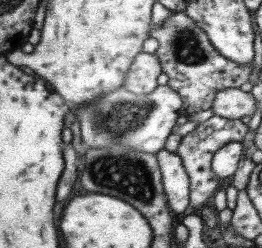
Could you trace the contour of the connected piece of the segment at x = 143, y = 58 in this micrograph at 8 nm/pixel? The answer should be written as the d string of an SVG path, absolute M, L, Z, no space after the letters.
M140 53L130 69L126 90L136 95L150 94L158 87L158 78L163 73L163 66L157 53Z

